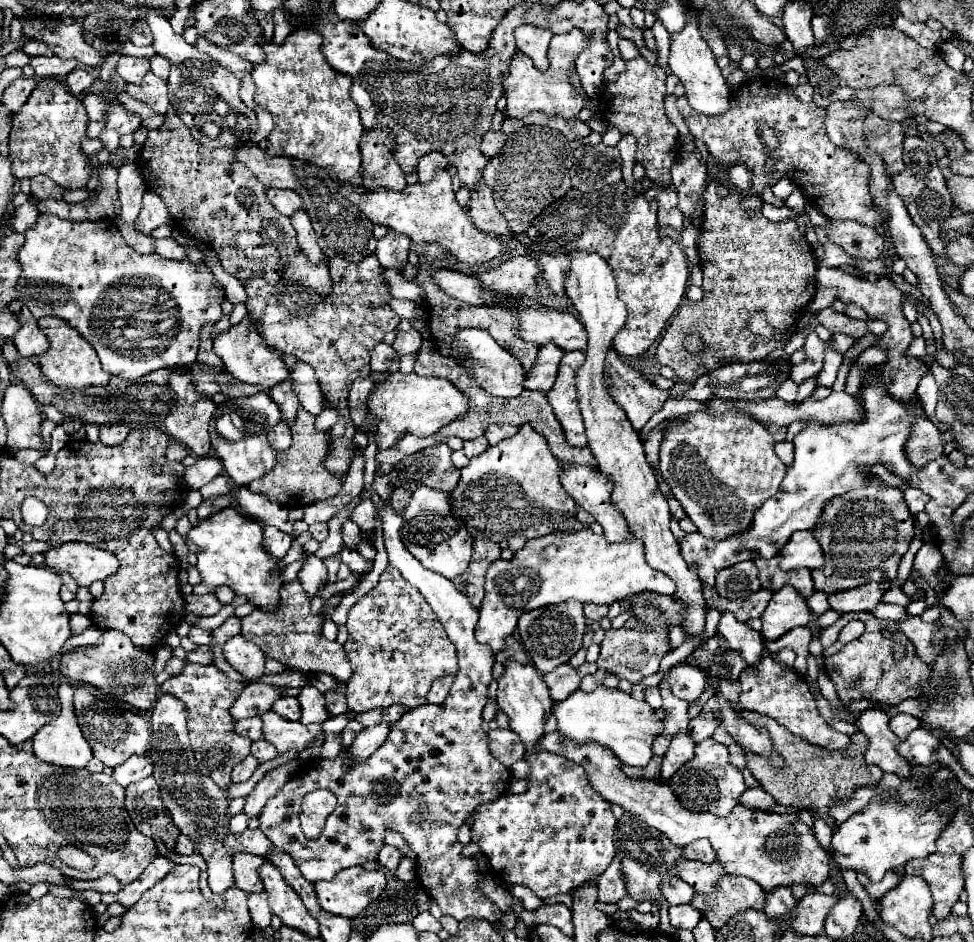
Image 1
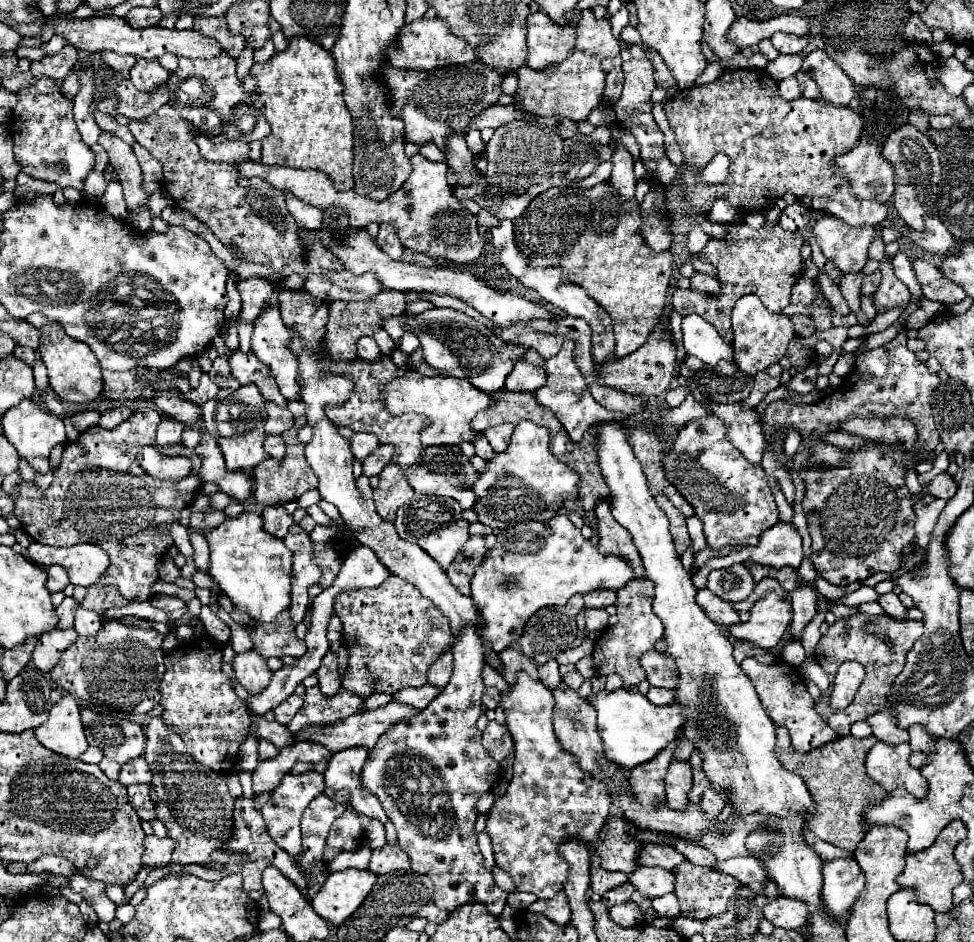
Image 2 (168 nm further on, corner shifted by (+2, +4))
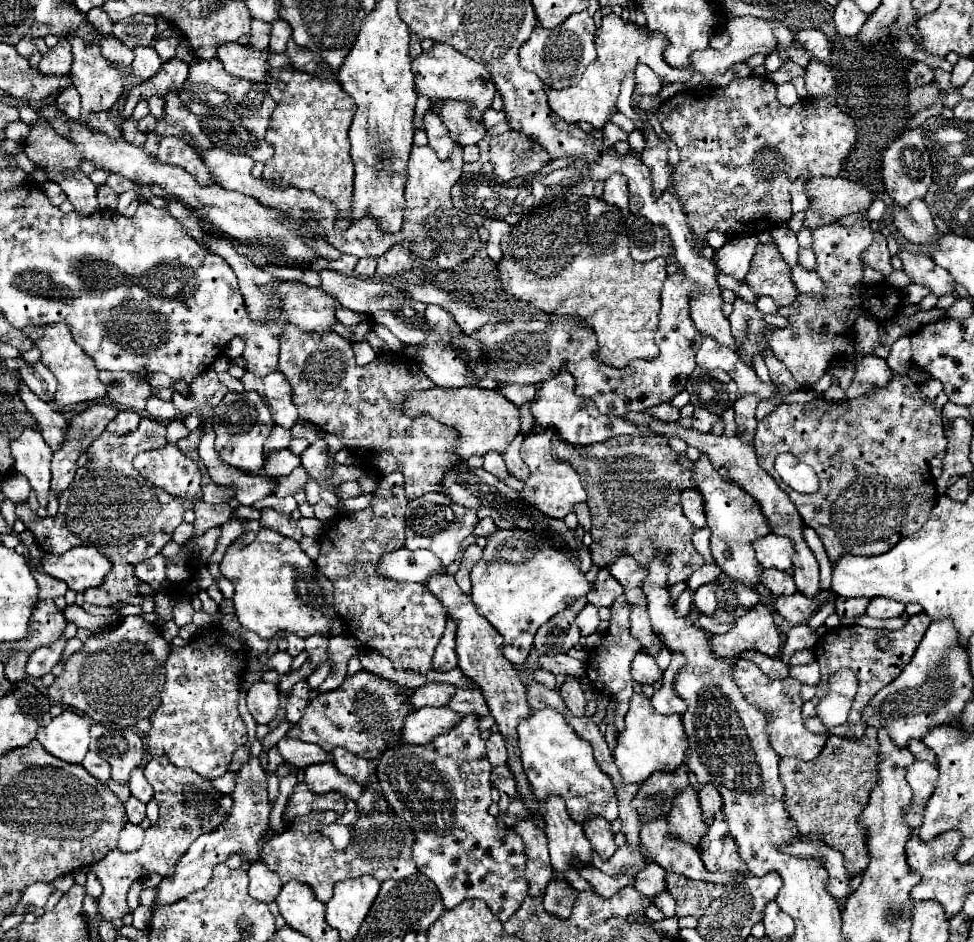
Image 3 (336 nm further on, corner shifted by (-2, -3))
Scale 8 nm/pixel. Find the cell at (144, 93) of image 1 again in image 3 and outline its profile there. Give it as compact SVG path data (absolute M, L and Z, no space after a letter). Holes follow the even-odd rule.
M137 47L137 49L133 49L133 53L135 53L135 59L131 63L133 73L143 81L151 79L163 65L163 61L159 59L159 55L153 47Z

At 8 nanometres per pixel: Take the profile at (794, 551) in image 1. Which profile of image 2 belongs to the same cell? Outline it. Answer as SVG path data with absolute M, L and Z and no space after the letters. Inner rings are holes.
M777 522L775 526L771 526L769 530L765 530L759 538L759 544L757 546L748 546L740 548L740 551L734 550L726 557L715 557L708 560L705 566L697 573L693 574L692 581L697 590L705 589L708 579L708 575L711 570L721 568L727 568L736 563L747 562L759 562L759 564L767 564L767 566L773 566L773 568L783 568L783 566L793 566L793 568L799 568L801 562L803 562L805 554L803 554L803 540L801 540L801 534L799 530L793 526L793 524L785 524L785 522Z

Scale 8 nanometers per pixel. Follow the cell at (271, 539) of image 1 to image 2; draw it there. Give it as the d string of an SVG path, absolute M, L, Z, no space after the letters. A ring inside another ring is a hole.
M279 504L277 506L265 506L261 516L263 516L263 530L273 534L275 538L285 538L289 526L293 524L293 518Z

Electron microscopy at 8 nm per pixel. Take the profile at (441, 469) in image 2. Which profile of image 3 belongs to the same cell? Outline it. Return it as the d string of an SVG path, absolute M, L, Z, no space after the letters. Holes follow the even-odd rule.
M461 461L461 465L455 465L453 469L449 469L445 473L445 487L447 487L447 495L469 509L477 511L477 517L491 517L495 521L495 525L499 529L523 529L523 531L535 531L539 533L543 539L549 539L549 543L553 545L553 549L557 551L565 551L565 553L573 553L579 561L581 561L581 571L587 573L593 565L591 561L591 551L589 547L583 545L583 541L575 535L575 531L567 529L567 525L563 523L563 519L553 519L553 517L545 517L541 513L537 513L537 509L529 509L529 505L525 505L525 501L521 501L521 495L517 491L513 491L511 487L507 487L505 483L499 483L497 477L493 477L491 473L487 473L485 469L471 469L465 461Z

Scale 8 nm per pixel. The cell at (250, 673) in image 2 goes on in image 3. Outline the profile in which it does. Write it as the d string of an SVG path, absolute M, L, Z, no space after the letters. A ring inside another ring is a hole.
M259 681L247 691L247 709L255 723L269 725L279 711L279 689L277 685Z

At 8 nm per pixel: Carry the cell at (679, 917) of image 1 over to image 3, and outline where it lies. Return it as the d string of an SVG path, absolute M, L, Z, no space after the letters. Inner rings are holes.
M661 893L661 897L657 897L657 901L653 901L653 905L657 909L661 909L667 917L673 917L675 915L675 901L669 893Z

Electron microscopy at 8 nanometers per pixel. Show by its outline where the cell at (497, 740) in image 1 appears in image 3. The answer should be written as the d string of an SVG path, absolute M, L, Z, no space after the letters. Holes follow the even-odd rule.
M493 733L487 739L487 759L493 767L507 763L507 749L505 749L505 739L501 737L501 733Z

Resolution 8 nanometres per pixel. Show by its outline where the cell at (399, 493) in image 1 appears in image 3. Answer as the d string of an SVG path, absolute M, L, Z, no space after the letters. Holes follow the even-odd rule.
M389 473L379 479L369 507L363 511L341 513L325 523L319 533L319 557L315 559L335 587L335 609L343 619L345 633L355 637L361 647L373 649L393 661L395 667L403 667L415 673L427 673L435 647L443 635L447 613L441 601L425 589L421 583L385 581L377 573L377 564L384 554L405 545L405 497L403 475Z

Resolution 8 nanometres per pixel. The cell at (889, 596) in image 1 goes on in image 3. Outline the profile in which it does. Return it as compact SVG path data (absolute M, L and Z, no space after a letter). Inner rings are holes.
M807 623L803 625L795 625L791 627L791 631L787 633L787 641L785 641L785 647L783 647L783 653L781 653L781 661L787 663L789 657L799 651L799 649L813 649L817 641L817 635L807 627Z

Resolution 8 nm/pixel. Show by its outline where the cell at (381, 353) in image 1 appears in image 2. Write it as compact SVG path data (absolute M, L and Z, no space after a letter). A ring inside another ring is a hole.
M365 336L357 342L357 354L365 362L377 362L381 358L381 350L379 350L375 338L371 338L371 336Z

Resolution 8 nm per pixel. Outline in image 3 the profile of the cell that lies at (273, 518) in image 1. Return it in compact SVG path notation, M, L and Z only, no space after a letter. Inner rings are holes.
M289 633L289 635L287 635L287 645L289 645L289 647L287 647L287 653L289 653L291 657L297 657L297 655L303 651L303 647L305 647L305 639Z

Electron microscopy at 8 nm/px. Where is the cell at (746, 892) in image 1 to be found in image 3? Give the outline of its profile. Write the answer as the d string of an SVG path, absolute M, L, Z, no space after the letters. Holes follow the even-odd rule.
M667 873L665 885L671 897L677 901L677 909L675 909L677 917L685 917L685 915L701 917L709 907L709 903L717 899L717 883L691 881L683 875Z

